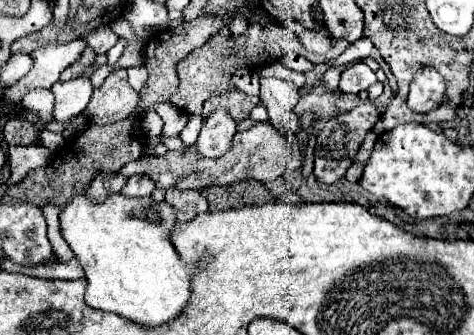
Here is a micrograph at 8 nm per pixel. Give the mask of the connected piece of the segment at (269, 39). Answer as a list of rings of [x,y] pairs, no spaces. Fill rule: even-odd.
[[[250,24],[246,34],[242,34],[242,36],[228,36],[228,38],[222,38],[218,34],[212,36],[202,48],[194,50],[194,54],[190,54],[190,58],[184,58],[178,64],[180,86],[178,86],[178,92],[174,94],[174,98],[170,98],[170,104],[186,114],[200,116],[206,100],[210,100],[212,96],[224,94],[228,90],[234,90],[232,76],[236,74],[238,68],[256,68],[262,64],[262,60],[278,58],[282,54],[280,42],[286,38],[286,34],[288,34],[288,30],[284,26]]]

